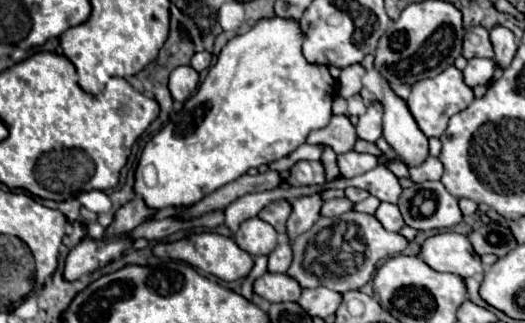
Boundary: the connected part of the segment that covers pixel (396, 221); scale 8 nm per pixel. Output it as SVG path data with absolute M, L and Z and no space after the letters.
M383 201L383 203L377 207L375 217L379 219L379 223L381 223L387 231L399 231L399 229L405 225L405 221L403 221L403 217L401 217L401 213L399 213L399 207L393 205L393 203L385 203L385 201Z

